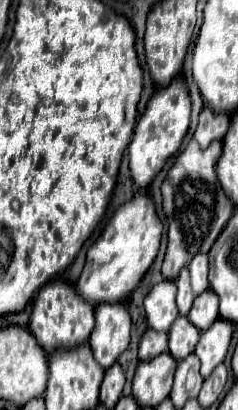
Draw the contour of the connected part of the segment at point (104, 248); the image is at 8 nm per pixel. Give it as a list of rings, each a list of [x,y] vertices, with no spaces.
[[[137,193],[129,203],[121,205],[99,239],[87,251],[85,269],[77,281],[77,291],[93,305],[105,301],[123,303],[131,291],[141,283],[147,269],[153,265],[161,245],[161,221],[155,213],[153,201],[145,193]]]

